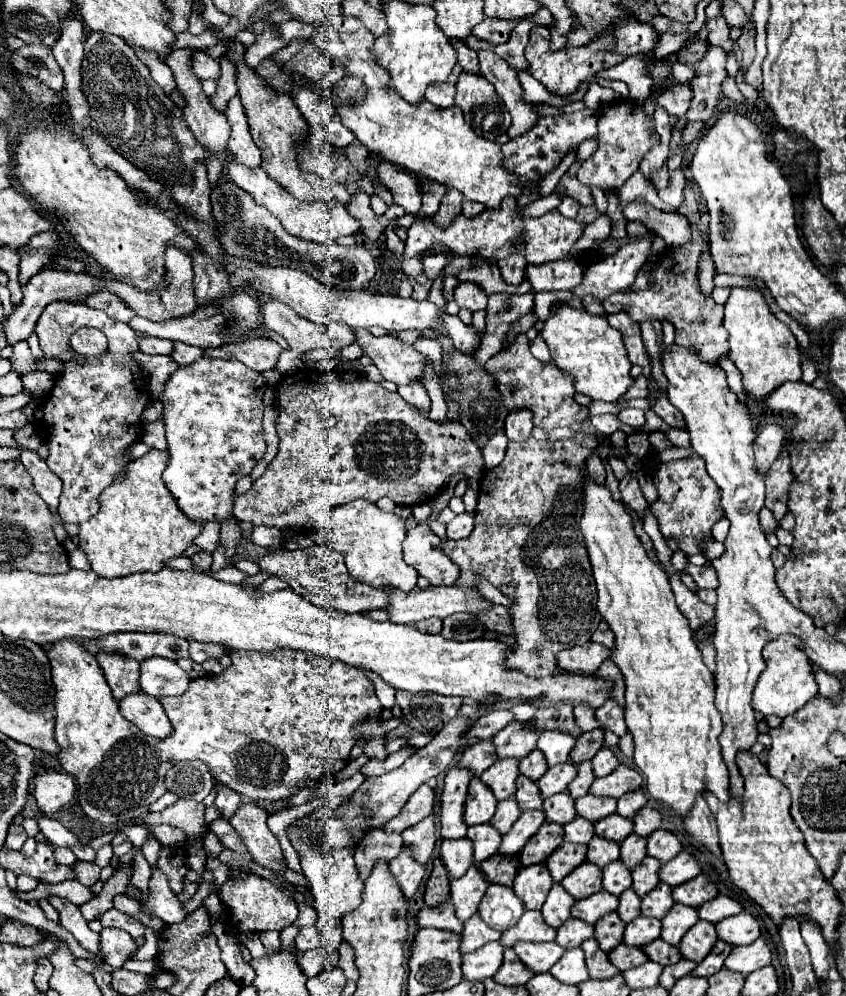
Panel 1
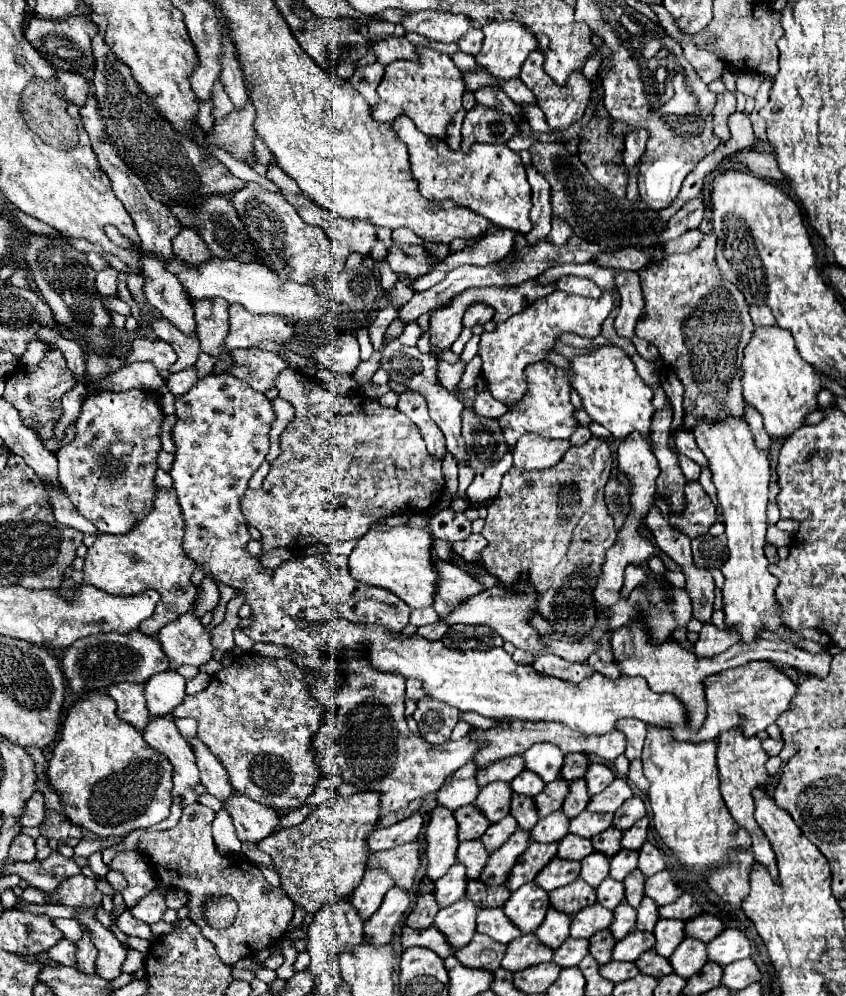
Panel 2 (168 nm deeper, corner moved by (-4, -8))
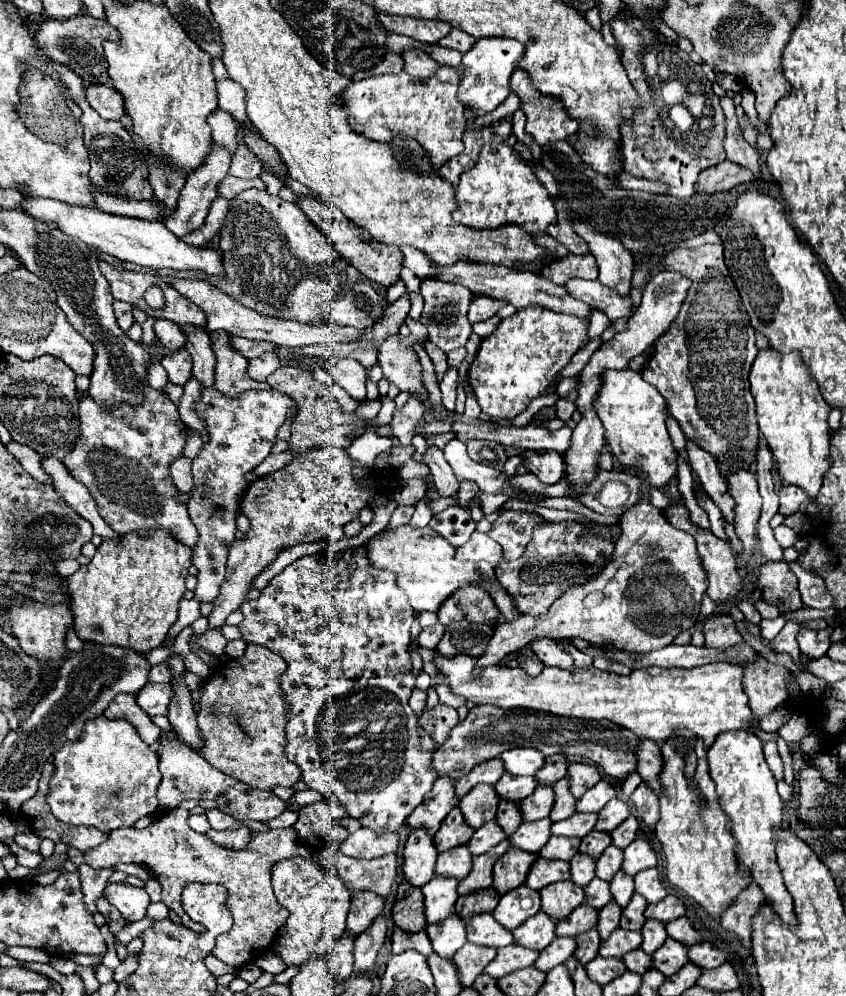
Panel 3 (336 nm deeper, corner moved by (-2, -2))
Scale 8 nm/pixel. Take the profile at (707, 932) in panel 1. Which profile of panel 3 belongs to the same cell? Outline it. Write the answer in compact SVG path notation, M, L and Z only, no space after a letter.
M668 938L664 942L664 946L658 948L652 954L652 968L662 972L664 976L672 976L688 962L686 952L688 952L686 946L682 946L680 942L674 942L672 938Z

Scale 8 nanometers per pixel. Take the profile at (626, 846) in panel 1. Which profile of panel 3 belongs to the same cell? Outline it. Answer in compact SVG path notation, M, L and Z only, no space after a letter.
M608 846L602 854L602 858L596 860L596 876L610 882L614 878L614 874L620 870L624 860L624 852L616 846Z

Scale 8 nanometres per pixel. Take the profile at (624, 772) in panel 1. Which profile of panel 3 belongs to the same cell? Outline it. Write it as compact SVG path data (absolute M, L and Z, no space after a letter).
M600 780L578 800L576 812L600 812L614 796L616 796L616 790L612 788L612 784L606 780Z

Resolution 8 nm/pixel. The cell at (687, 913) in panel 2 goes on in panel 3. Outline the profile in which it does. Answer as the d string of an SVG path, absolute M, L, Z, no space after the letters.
M666 896L664 900L656 904L648 904L644 916L660 920L660 922L670 922L684 916L684 904L676 896Z

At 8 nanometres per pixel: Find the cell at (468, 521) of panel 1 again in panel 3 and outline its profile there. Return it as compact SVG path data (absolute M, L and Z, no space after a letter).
M474 532L464 546L456 548L456 558L472 562L486 560L492 568L496 568L502 560L502 546L498 546L498 542L494 542L488 534Z

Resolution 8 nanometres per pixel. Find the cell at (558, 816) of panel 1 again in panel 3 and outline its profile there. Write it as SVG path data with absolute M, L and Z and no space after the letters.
M542 818L538 822L522 822L518 830L508 838L512 848L520 848L530 854L538 854L540 848L548 842L550 834L550 818Z

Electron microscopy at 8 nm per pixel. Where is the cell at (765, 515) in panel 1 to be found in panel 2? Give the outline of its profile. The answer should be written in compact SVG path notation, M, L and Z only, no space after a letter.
M768 524L766 540L768 540L772 546L776 546L776 548L780 548L780 546L790 546L790 544L792 544L792 536L790 536L788 532L778 530L776 524Z

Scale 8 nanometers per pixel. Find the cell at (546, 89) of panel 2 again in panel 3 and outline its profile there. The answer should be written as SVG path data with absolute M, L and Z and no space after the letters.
M514 70L510 90L518 94L520 110L526 114L526 132L534 138L534 142L538 142L538 146L552 140L568 140L576 132L578 122L566 114L556 98L536 92L528 74L522 74L522 70Z

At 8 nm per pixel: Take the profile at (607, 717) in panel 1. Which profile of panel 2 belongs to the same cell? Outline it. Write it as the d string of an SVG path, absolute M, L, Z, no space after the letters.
M628 718L628 720L620 720L620 724L616 724L616 730L624 732L624 736L626 736L626 752L624 754L628 756L628 760L640 758L644 738L646 738L646 724L642 720Z

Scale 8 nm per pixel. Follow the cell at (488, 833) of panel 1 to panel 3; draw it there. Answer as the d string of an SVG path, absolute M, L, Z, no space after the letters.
M456 846L454 850L448 850L438 856L434 874L440 878L456 878L462 880L468 876L472 868L472 854L466 846Z

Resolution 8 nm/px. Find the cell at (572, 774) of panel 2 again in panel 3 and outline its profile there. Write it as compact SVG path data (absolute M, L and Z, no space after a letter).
M562 754L548 756L544 768L538 770L538 774L536 774L534 778L536 778L536 782L538 782L540 786L542 786L542 784L544 784L544 786L552 786L554 782L558 782L560 778L566 776L566 766L568 766L566 756L562 756Z

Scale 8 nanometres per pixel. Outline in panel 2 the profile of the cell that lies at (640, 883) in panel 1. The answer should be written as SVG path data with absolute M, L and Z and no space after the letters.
M632 872L632 876L628 876L628 880L624 880L626 886L626 900L632 908L640 906L640 900L644 898L644 876Z

